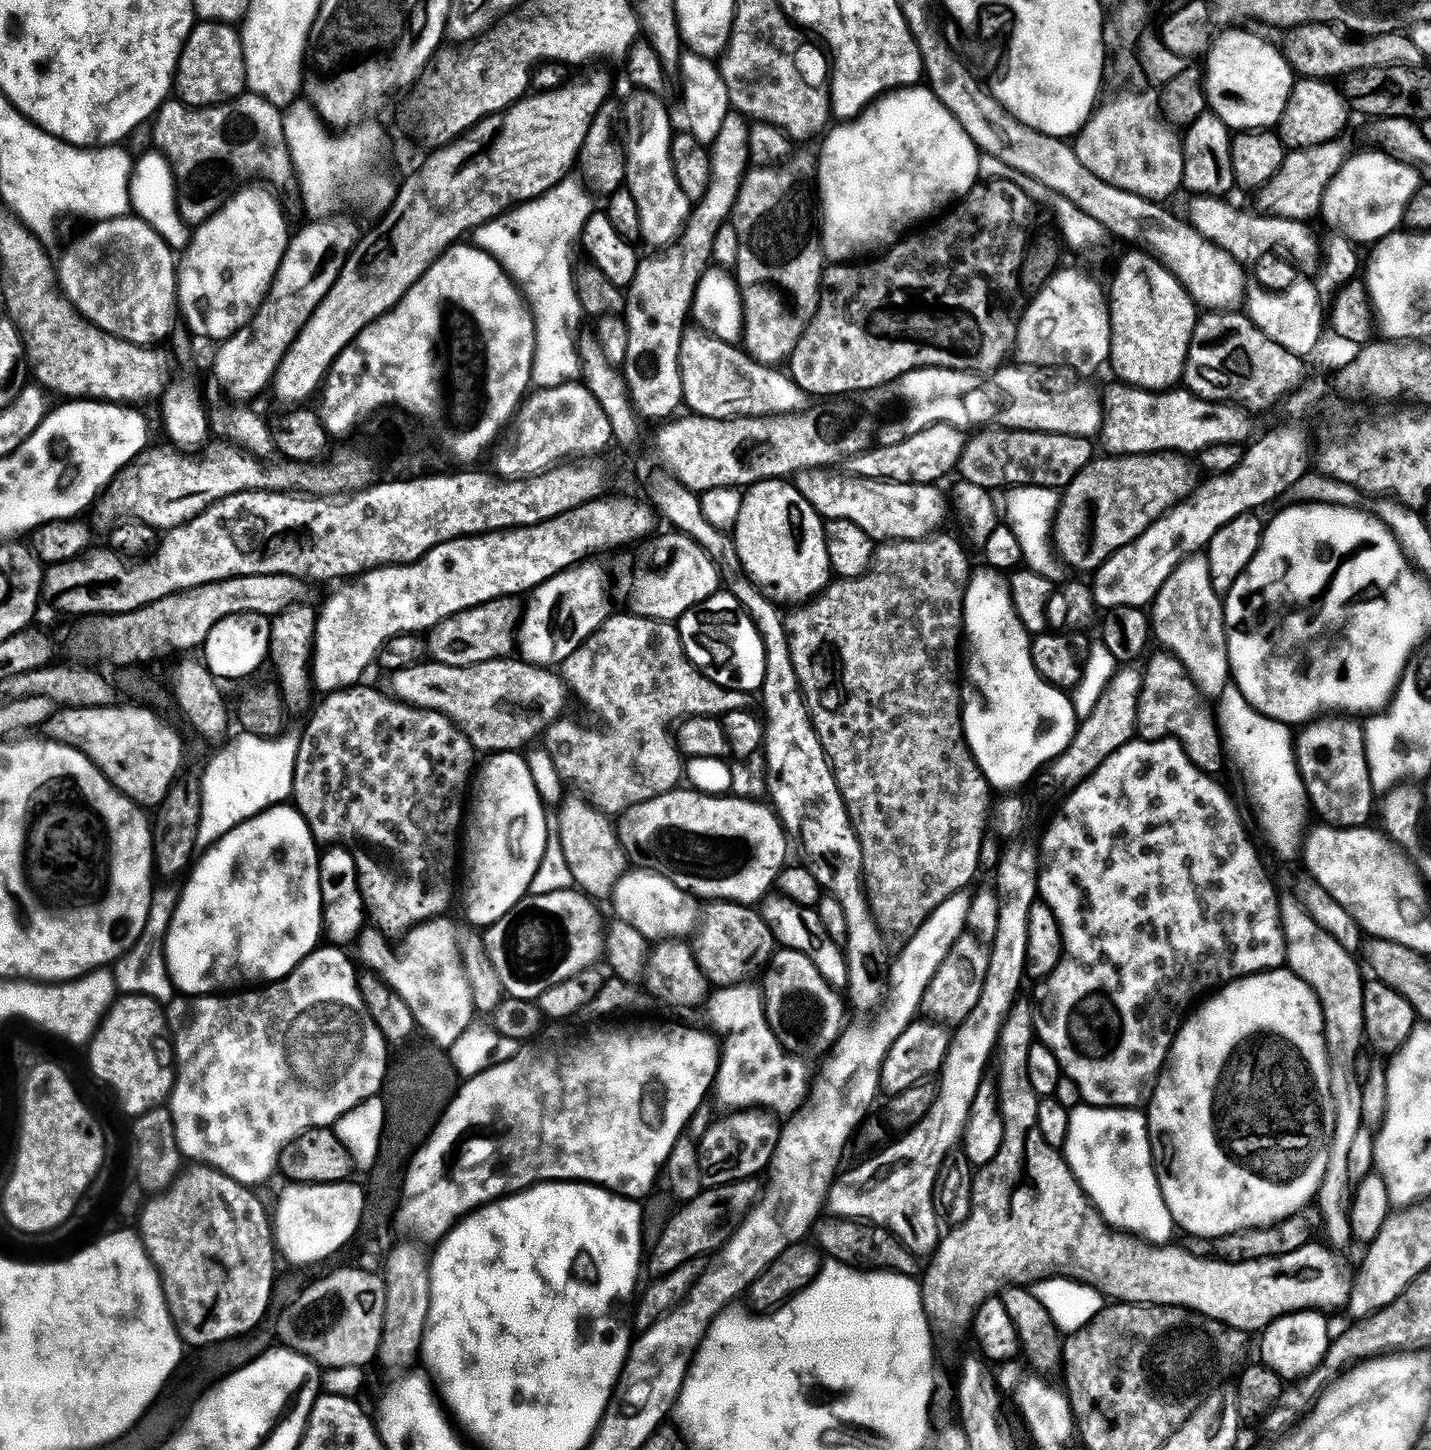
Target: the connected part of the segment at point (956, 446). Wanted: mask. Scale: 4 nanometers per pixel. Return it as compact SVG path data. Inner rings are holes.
M937 423L906 438L898 445L874 446L869 452L856 456L846 465L853 476L867 480L886 480L890 484L934 484L939 485L965 459L966 432L952 424Z

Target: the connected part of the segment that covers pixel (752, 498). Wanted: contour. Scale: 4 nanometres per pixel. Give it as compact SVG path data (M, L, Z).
M787 479L759 481L743 493L734 539L738 558L749 580L762 589L764 596L777 605L804 606L816 600L833 579L832 563L826 546L825 521L820 513L806 502L795 483Z

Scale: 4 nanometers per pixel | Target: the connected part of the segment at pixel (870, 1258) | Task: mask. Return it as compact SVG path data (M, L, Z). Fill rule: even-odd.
M829 1215L827 1218L817 1220L814 1229L814 1240L819 1251L828 1260L848 1264L851 1268L857 1270L895 1272L902 1269L905 1276L911 1277L915 1277L921 1271L921 1261L911 1254L906 1255L904 1245L883 1226L873 1226L867 1222L846 1220L842 1216ZM904 1256L906 1257L905 1260Z

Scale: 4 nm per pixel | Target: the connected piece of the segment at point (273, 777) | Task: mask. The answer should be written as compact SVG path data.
M240 734L229 748L213 758L216 780L199 781L202 798L197 849L215 848L216 843L239 824L252 820L268 808L275 808L293 799L298 748L295 743L282 739L264 739L261 736L249 738Z

